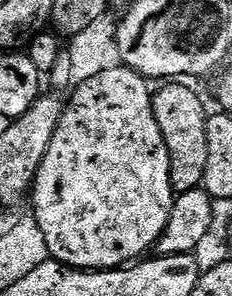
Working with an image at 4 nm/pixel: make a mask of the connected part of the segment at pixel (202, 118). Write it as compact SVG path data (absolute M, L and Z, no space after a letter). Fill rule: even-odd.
M164 82L160 86L163 88L153 95L153 113L157 117L157 129L161 129L161 137L165 137L165 145L169 149L169 177L176 195L202 188L209 158L209 144L205 138L209 110L203 104L202 97L183 83L186 82Z

